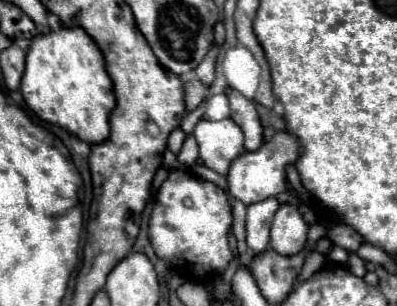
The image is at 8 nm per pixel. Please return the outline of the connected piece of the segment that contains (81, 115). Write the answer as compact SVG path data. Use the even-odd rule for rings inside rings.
M60 25L60 29L48 31L44 35L36 35L32 39L32 43L28 47L28 53L26 53L26 71L24 71L24 77L22 77L20 91L24 95L26 105L42 121L60 125L60 127L68 129L70 133L78 135L80 139L84 139L88 143L102 143L102 141L108 139L108 135L110 135L108 117L110 117L110 111L116 105L114 85L112 85L112 79L106 71L104 55L100 51L100 47L96 45L96 41L82 27Z

